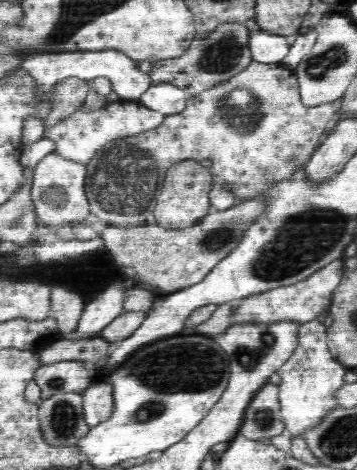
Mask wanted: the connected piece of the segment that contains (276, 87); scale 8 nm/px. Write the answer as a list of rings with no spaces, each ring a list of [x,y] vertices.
[[[252,61],[243,71],[234,75],[231,79],[218,83],[215,87],[210,87],[199,95],[189,97],[185,109],[181,113],[166,116],[164,122],[159,127],[137,135],[130,135],[127,138],[117,138],[115,141],[111,141],[101,147],[95,154],[95,157],[86,163],[87,175],[84,186],[86,199],[90,204],[90,213],[99,217],[103,223],[111,225],[111,227],[140,227],[146,224],[157,224],[157,219],[154,219],[153,212],[154,196],[157,195],[157,190],[162,186],[162,181],[165,179],[168,167],[185,160],[200,162],[202,159],[210,159],[212,161],[211,175],[213,175],[213,179],[215,179],[215,182],[217,181],[219,186],[229,186],[235,192],[239,201],[257,198],[261,191],[267,191],[269,187],[273,187],[275,181],[287,179],[297,169],[304,169],[313,152],[320,145],[328,123],[336,117],[336,113],[340,110],[341,100],[336,99],[329,103],[322,103],[314,109],[306,107],[302,104],[298,88],[298,77],[292,68],[284,67],[281,64],[265,64]]]

